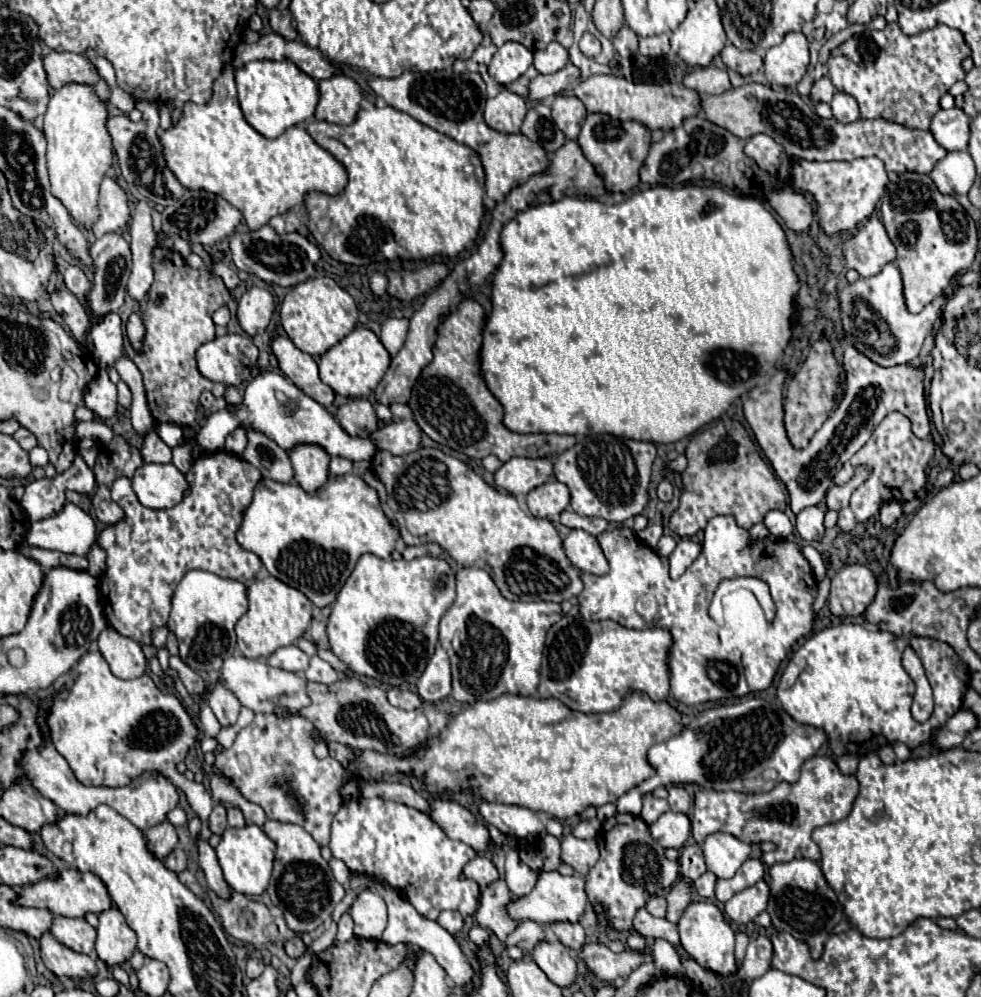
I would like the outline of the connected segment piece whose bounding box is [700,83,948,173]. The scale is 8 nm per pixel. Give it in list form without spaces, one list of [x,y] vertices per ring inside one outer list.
[[[748,83],[738,89],[728,89],[724,95],[702,97],[700,107],[702,107],[702,115],[710,123],[728,129],[732,135],[740,139],[748,139],[758,133],[770,135],[776,143],[784,147],[784,151],[792,159],[850,161],[856,157],[876,155],[878,159],[884,161],[886,171],[930,173],[934,163],[948,153],[934,141],[934,137],[930,137],[930,131],[906,129],[902,125],[894,125],[882,119],[874,119],[874,121],[858,119],[850,125],[842,125],[834,119],[820,119],[812,111],[812,107],[806,101],[802,101],[800,95],[784,89],[774,91],[772,87],[760,83]]]

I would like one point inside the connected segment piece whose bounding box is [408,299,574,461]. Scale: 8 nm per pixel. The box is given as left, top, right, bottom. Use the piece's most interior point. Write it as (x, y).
(451, 403)

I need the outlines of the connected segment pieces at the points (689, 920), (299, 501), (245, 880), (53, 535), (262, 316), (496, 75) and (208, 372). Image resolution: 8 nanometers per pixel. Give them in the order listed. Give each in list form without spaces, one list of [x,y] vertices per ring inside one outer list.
[[[694,901],[686,907],[678,921],[678,933],[680,933],[680,943],[688,951],[694,961],[718,975],[732,975],[736,973],[736,957],[734,957],[734,931],[730,929],[724,913],[720,911],[718,905],[712,901]]]
[[[352,473],[330,475],[328,481],[314,493],[306,493],[300,485],[262,479],[254,487],[254,497],[250,505],[244,509],[242,523],[236,531],[236,541],[244,549],[256,553],[272,577],[302,591],[320,609],[330,607],[336,601],[342,585],[350,577],[360,555],[372,553],[380,559],[390,559],[396,537],[398,531],[390,525],[388,517],[384,515],[376,491],[368,487],[362,477]]]
[[[246,825],[242,829],[228,827],[222,835],[220,845],[216,847],[216,855],[224,873],[226,883],[242,893],[242,895],[262,895],[268,889],[272,867],[274,867],[274,853],[276,845],[258,825]]]
[[[68,503],[58,515],[30,523],[22,547],[40,547],[72,555],[86,555],[96,541],[96,525],[88,513]]]
[[[250,287],[238,301],[238,323],[248,335],[264,333],[274,313],[274,297],[260,287]]]
[[[508,41],[504,43],[492,57],[488,65],[488,73],[500,85],[514,83],[528,67],[532,65],[532,51],[520,43]]]
[[[226,333],[204,343],[198,349],[196,359],[198,369],[206,379],[238,387],[250,379],[252,369],[256,367],[258,349],[248,337]]]

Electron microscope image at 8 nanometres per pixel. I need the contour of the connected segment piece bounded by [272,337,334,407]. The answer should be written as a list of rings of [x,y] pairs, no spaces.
[[[274,337],[272,339],[272,353],[278,359],[280,371],[290,377],[290,381],[302,389],[308,397],[316,399],[320,405],[328,407],[334,401],[334,393],[328,385],[324,385],[318,377],[318,365],[314,357],[308,353],[302,353],[294,347],[294,343],[288,337]]]

